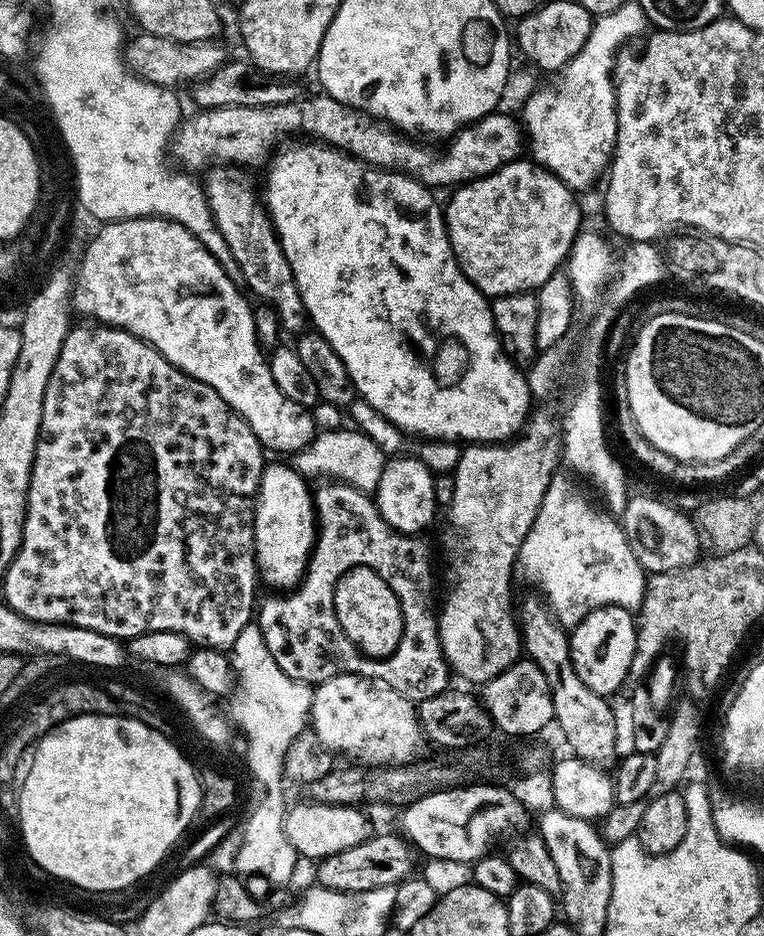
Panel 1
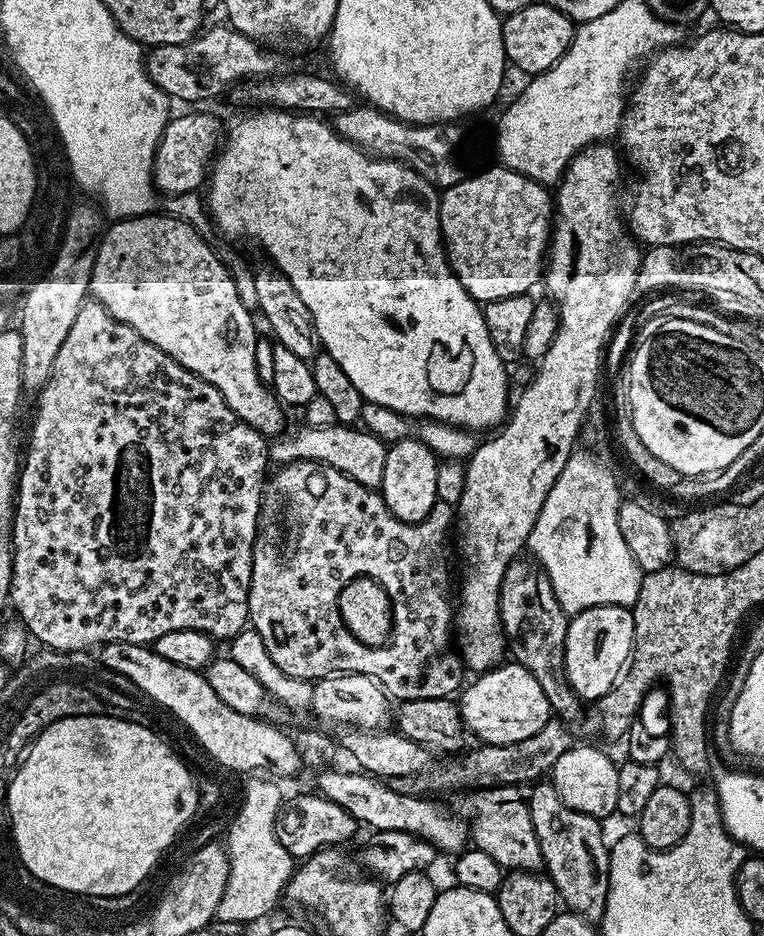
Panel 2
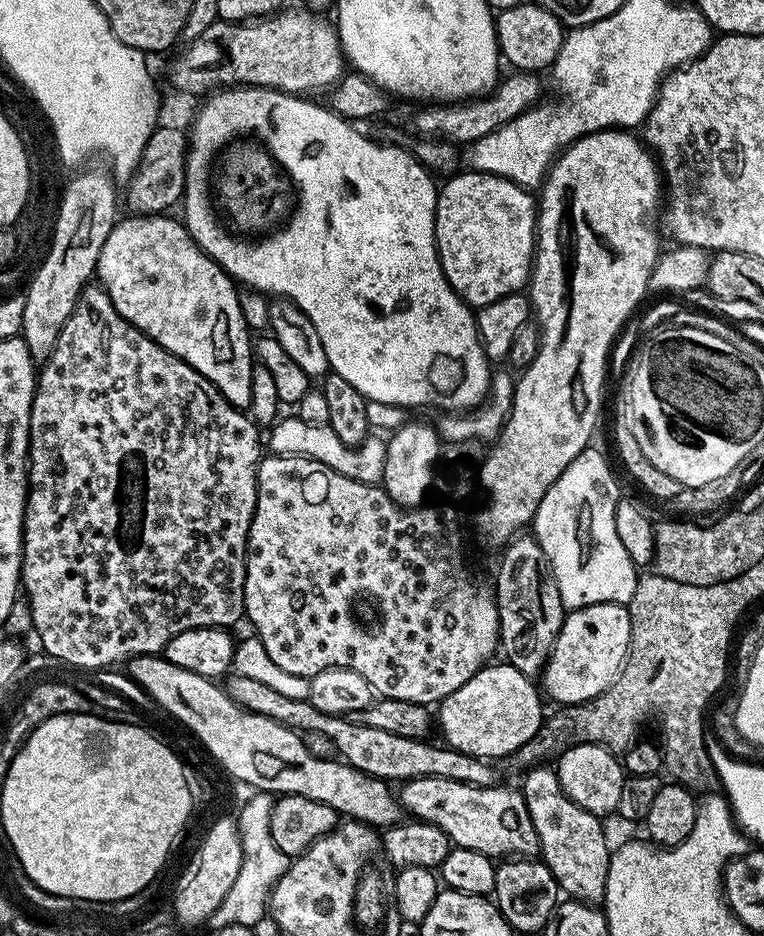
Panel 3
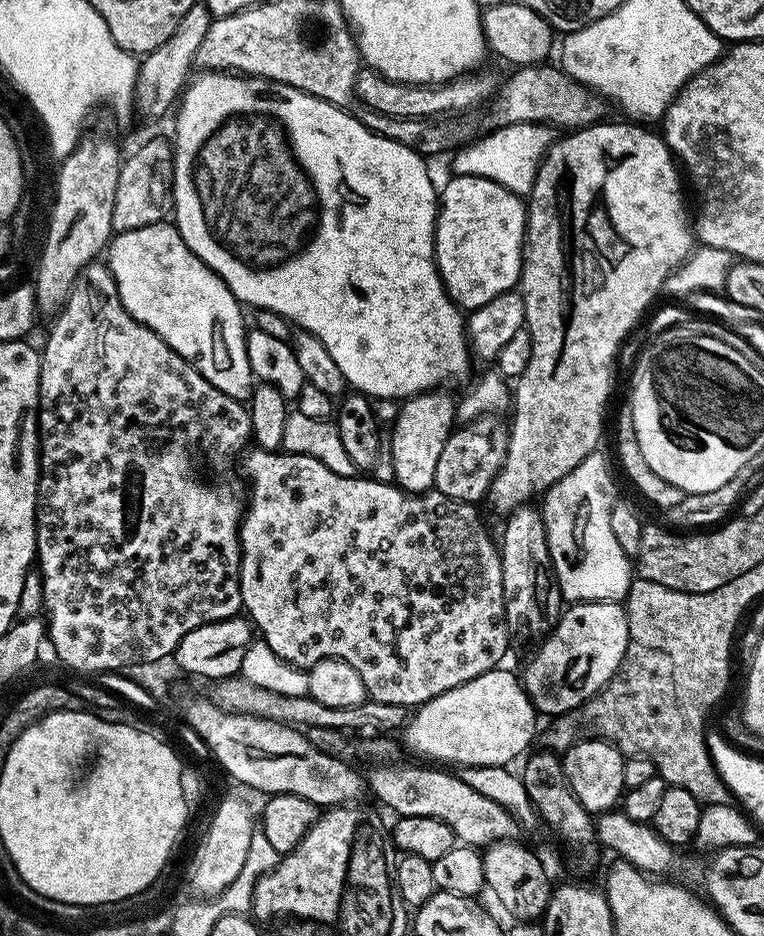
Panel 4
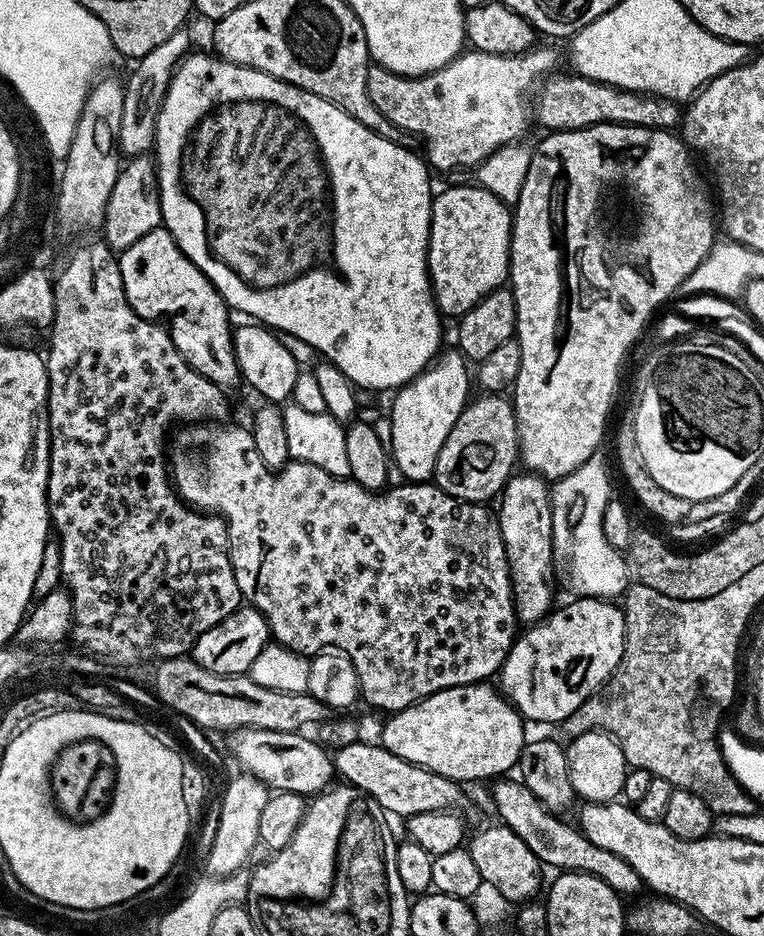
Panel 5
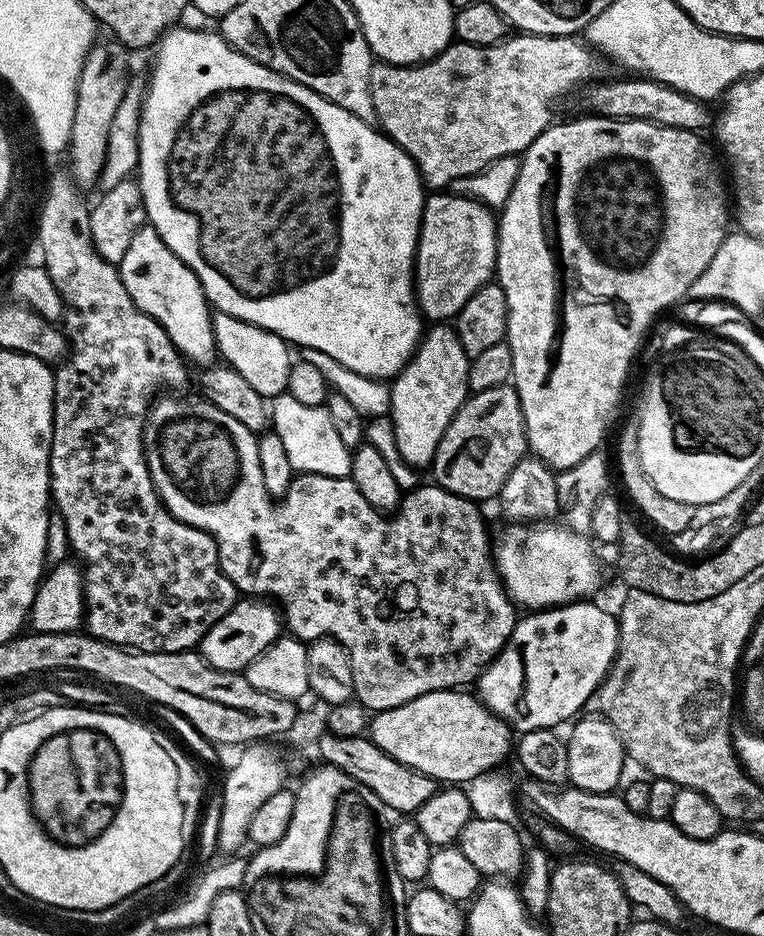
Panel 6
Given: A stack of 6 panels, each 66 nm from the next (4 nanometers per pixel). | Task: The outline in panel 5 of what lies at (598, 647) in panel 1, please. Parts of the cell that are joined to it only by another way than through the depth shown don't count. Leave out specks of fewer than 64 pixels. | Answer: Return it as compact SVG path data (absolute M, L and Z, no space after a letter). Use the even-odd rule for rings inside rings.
M572 598L565 608L557 607L548 613L544 619L539 620L537 624L525 627L524 633L517 635L512 641L512 649L508 652L507 658L504 659L504 665L498 673L498 687L501 692L507 696L509 702L516 708L516 711L524 717L525 721L532 722L537 720L540 724L552 724L555 722L563 722L570 714L574 714L574 710L578 710L578 706L582 706L582 702L586 702L586 698L591 696L601 684L607 680L610 673L616 669L618 662L622 658L622 650L624 649L624 614L619 607L616 608L615 603L609 602L604 598Z

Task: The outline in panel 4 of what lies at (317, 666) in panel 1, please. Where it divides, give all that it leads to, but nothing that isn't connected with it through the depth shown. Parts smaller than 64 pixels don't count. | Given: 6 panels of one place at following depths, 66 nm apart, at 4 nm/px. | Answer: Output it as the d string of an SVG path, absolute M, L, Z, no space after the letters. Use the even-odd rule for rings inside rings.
M252 450L244 458L244 468L248 471L249 482L252 483L252 497L246 500L246 507L243 509L240 522L240 603L243 611L246 613L247 619L254 625L255 631L266 642L266 646L270 646L270 650L274 650L274 654L278 654L278 658L282 658L285 662L294 665L296 668L305 670L313 668L315 664L323 660L341 660L350 666L354 666L354 670L358 670L358 674L364 683L364 691L371 699L377 700L378 702L390 702L391 704L402 704L405 706L427 704L428 701L433 700L438 694L442 694L446 690L454 690L454 686L462 686L466 682L478 678L478 674L486 674L503 661L500 659L507 654L508 648L510 649L510 637L508 635L508 623L506 622L504 595L502 594L502 562L500 561L500 550L494 536L488 533L488 528L484 525L484 520L480 517L479 507L476 504L467 504L461 500L455 500L435 490L405 492L403 488L397 486L395 483L385 482L375 478L363 480L363 475L360 474L355 476L334 474L334 470L322 466L322 462L318 462L318 458L300 456L296 452L281 454L279 451L265 452L263 450Z

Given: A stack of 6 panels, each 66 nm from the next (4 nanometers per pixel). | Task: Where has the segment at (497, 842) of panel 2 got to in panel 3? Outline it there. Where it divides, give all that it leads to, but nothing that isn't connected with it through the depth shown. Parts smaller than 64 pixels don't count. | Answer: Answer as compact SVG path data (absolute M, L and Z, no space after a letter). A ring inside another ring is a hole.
M427 776L403 781L398 788L398 803L409 817L433 824L442 829L451 838L453 845L466 850L478 850L493 858L536 858L540 856L540 839L534 830L530 810L526 810L523 791L497 786L479 788L466 782L447 780L441 776Z

